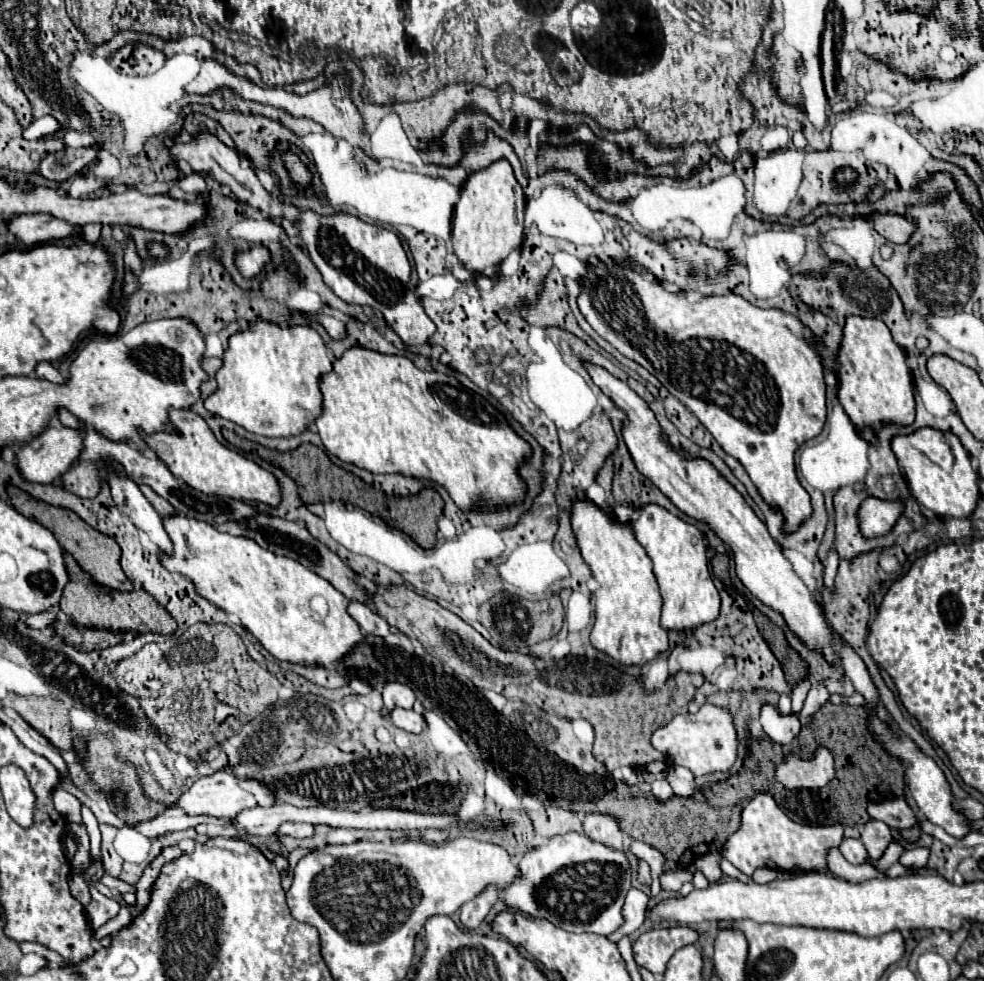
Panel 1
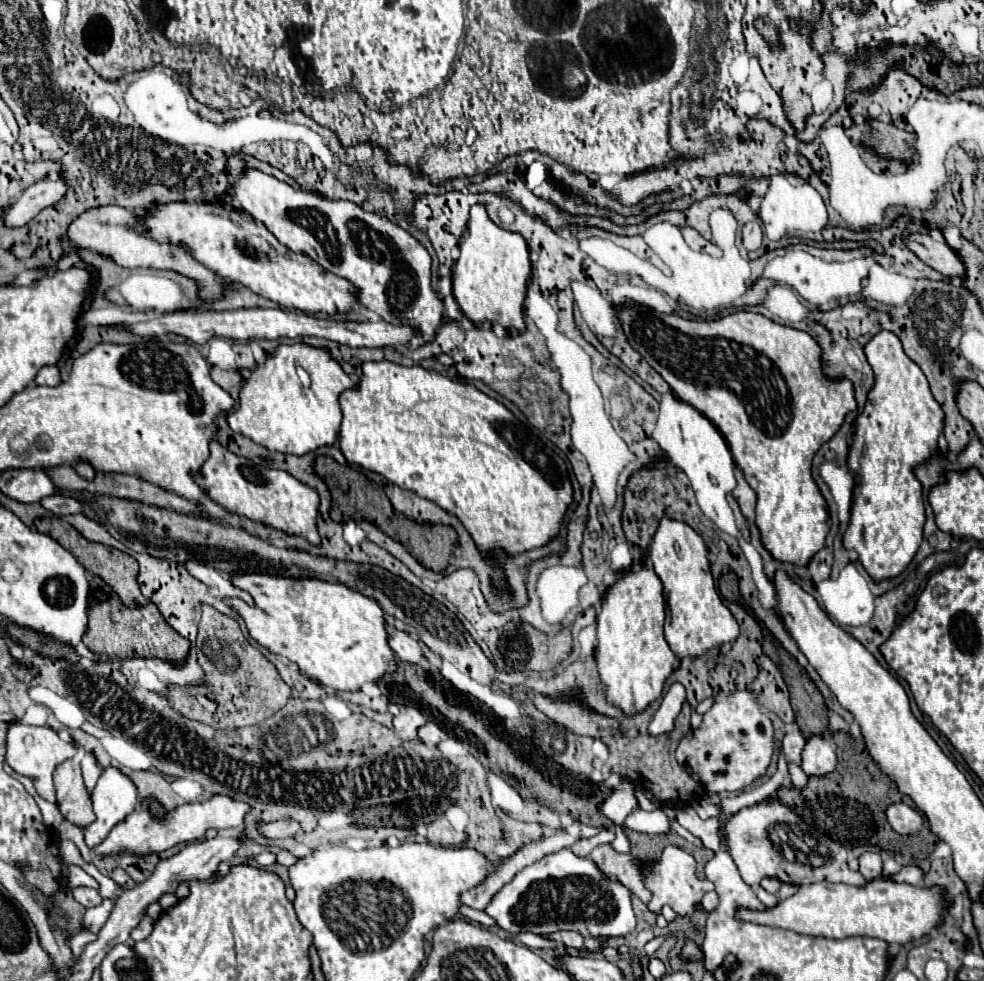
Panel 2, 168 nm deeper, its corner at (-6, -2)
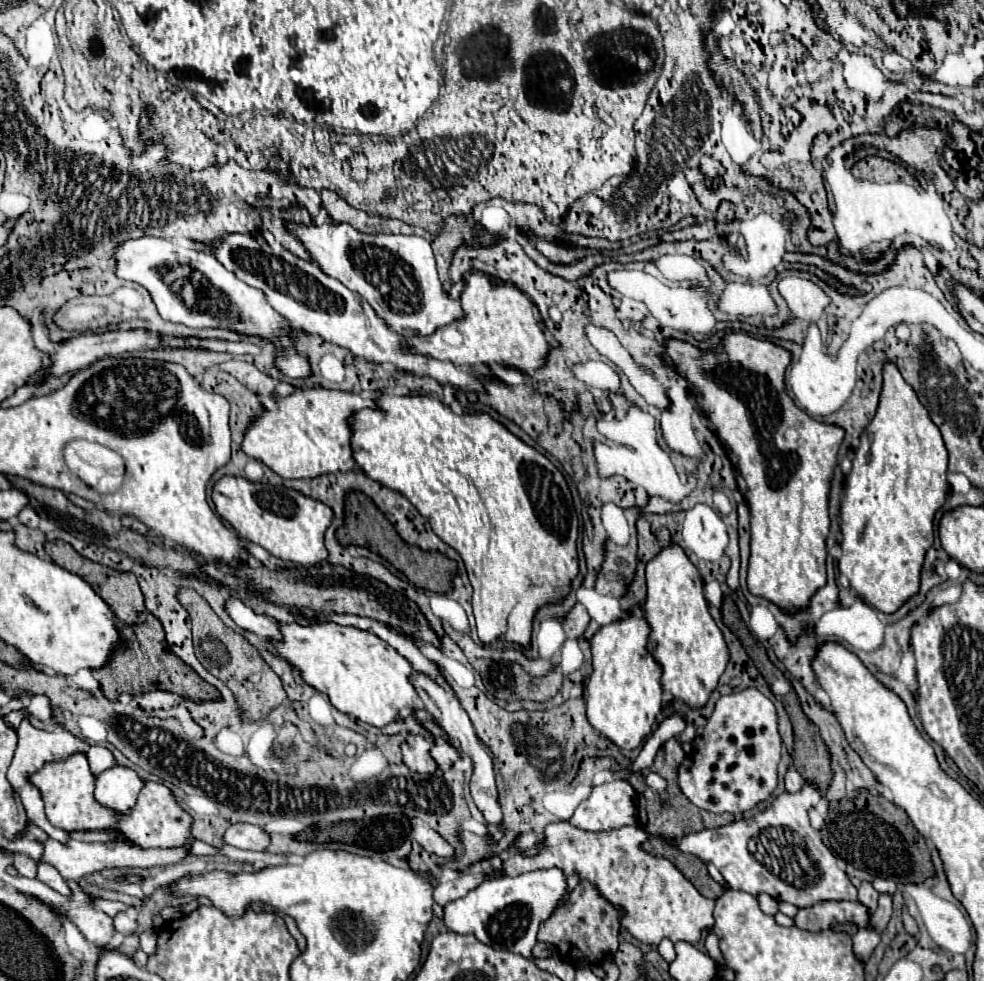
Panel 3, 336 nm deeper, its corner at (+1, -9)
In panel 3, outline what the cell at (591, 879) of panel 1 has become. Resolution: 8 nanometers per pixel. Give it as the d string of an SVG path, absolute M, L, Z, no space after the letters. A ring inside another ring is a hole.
M558 868L526 872L526 874L520 874L520 876L514 876L514 878L512 878L512 876L506 876L506 878L498 878L498 880L482 882L480 886L476 886L474 890L470 890L466 896L462 896L462 898L458 898L458 900L454 900L454 902L448 902L448 904L444 906L442 922L444 922L444 926L446 926L448 930L452 930L452 932L456 932L456 934L472 934L472 936L476 936L482 944L488 944L488 946L492 946L492 948L496 948L496 950L508 950L508 952L514 952L514 954L522 954L524 958L530 958L530 960L534 962L534 958L532 958L532 946L536 944L536 932L538 932L538 926L540 926L542 918L548 918L548 916L554 912L554 906L560 906L560 904L564 902L564 900L562 900L564 892L566 892L566 876L564 876L562 870L558 870Z

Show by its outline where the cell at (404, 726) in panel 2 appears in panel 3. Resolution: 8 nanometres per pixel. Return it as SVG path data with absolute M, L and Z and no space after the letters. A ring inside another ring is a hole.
M410 736L404 744L402 744L402 756L404 756L404 764L412 770L412 772L420 772L420 774L434 774L438 764L436 760L430 756L430 748L432 742L428 742L422 736Z

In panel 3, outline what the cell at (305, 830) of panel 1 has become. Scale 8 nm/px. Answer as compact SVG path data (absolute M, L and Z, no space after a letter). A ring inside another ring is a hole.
M252 824L230 826L224 832L222 840L242 850L266 850L266 846L270 844L270 836L260 826L252 826Z

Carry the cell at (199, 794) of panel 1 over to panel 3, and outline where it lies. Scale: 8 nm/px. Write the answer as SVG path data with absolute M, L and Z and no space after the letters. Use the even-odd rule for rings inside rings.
M48 838L46 842L42 842L44 852L38 860L38 864L50 864L54 866L60 876L64 880L80 880L84 874L92 874L92 872L100 872L104 868L150 868L150 866L166 866L166 864L174 864L180 862L184 856L188 856L188 844L182 848L152 848L152 850L144 850L138 848L132 842L78 842L78 840L68 840L66 844L56 842L52 838Z

